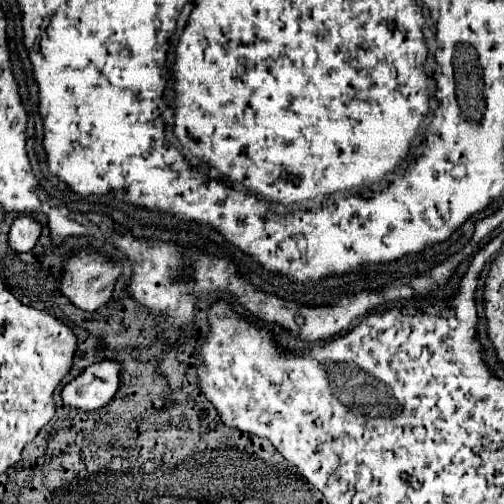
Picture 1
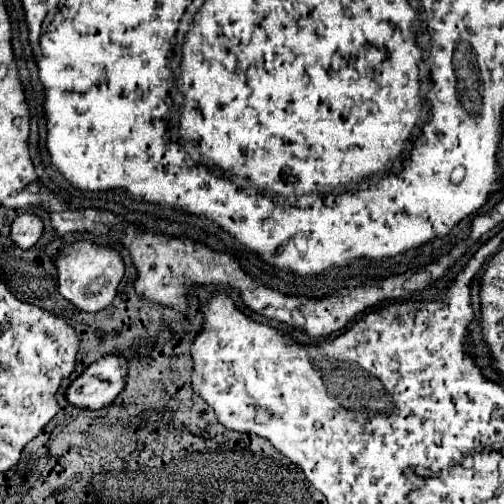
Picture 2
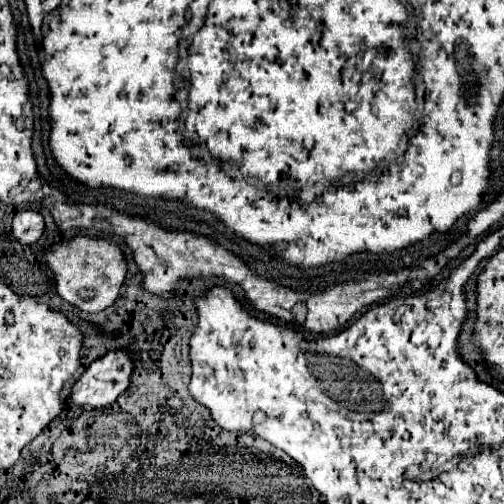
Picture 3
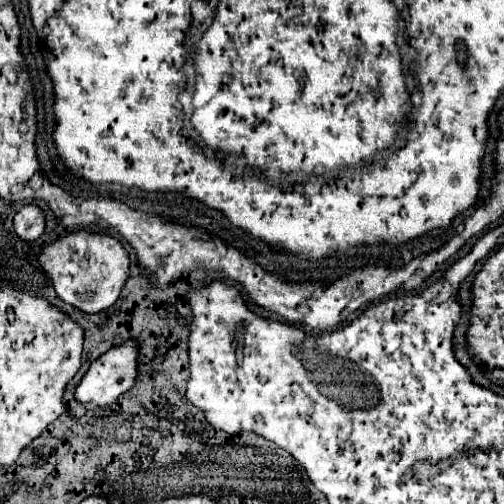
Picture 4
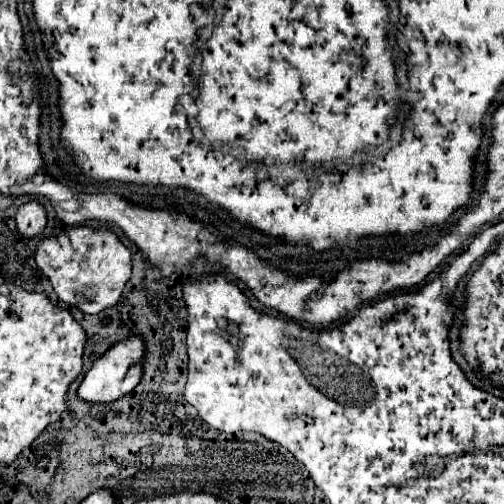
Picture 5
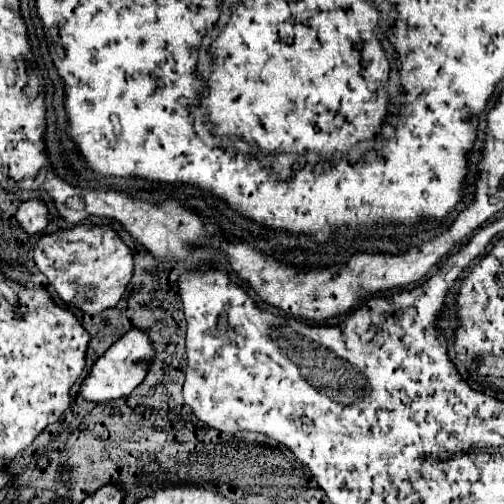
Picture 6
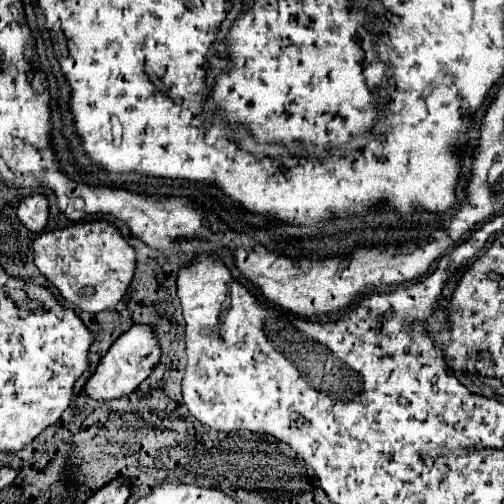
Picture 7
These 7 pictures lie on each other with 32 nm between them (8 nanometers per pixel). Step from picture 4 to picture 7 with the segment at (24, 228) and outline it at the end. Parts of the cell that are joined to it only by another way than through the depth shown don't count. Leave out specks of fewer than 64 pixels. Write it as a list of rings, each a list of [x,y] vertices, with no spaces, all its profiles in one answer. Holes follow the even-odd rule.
[[[42,194],[26,196],[18,206],[18,220],[30,230],[30,232],[42,232],[46,228],[48,220],[48,198]]]

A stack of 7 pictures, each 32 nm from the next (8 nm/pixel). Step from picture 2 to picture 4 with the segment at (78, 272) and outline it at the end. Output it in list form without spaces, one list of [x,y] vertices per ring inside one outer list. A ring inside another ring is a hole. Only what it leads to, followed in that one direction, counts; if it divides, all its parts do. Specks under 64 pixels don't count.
[[[88,230],[70,232],[54,242],[42,244],[38,262],[50,276],[58,298],[86,314],[98,314],[110,308],[130,276],[130,256],[124,246],[114,236]]]

